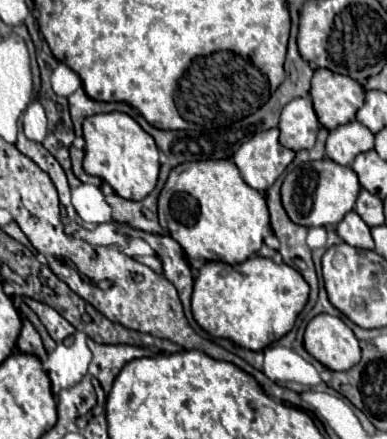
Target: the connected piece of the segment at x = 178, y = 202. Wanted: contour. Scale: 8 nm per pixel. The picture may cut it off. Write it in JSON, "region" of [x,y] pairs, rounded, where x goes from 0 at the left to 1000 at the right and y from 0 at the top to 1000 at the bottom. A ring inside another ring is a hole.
{"region":[[[597,362],[457,376],[411,444],[411,508],[473,563],[488,590],[576,595],[592,604],[664,576],[680,540],[700,526],[685,449],[628,412]]]}

